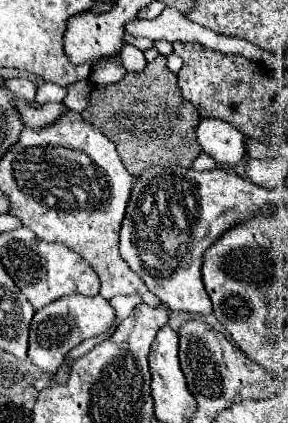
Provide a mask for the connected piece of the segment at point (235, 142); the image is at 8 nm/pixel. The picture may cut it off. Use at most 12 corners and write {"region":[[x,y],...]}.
{"region":[[200,119],[202,151],[218,163],[244,157],[244,135],[222,119]]}

